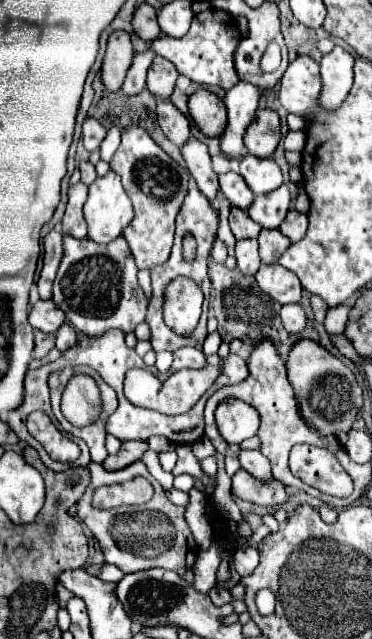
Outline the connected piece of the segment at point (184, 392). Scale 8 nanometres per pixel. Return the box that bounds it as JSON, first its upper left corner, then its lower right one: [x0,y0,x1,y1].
[125,355,221,415]

